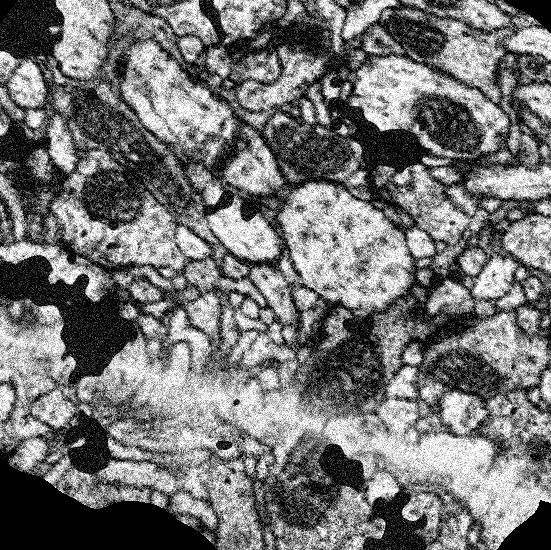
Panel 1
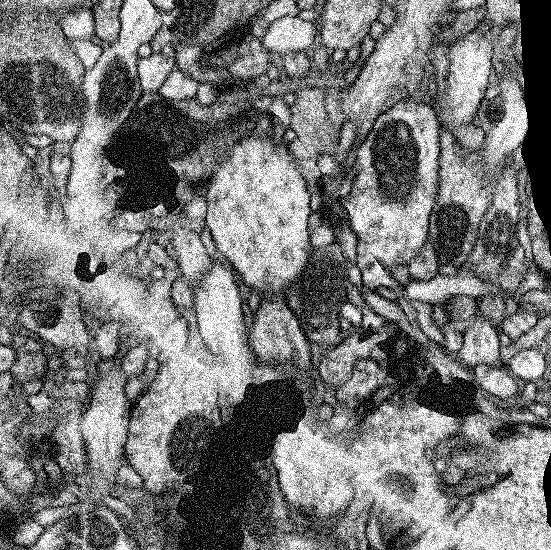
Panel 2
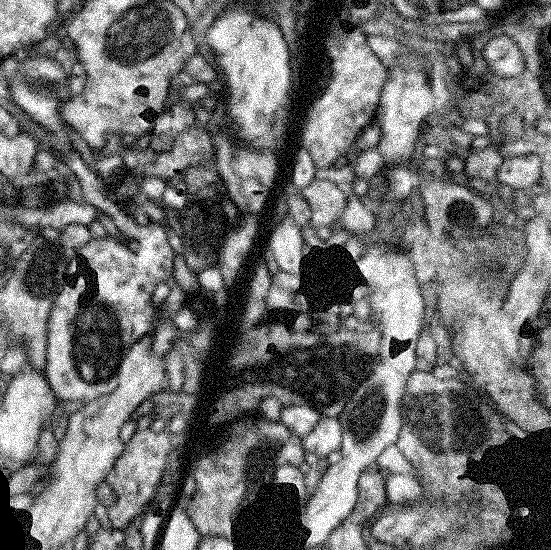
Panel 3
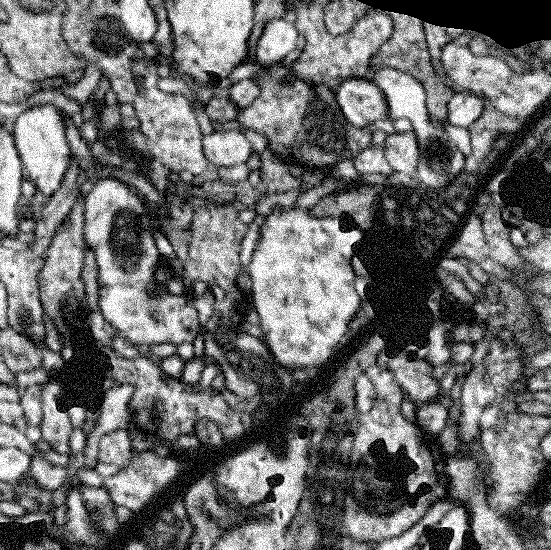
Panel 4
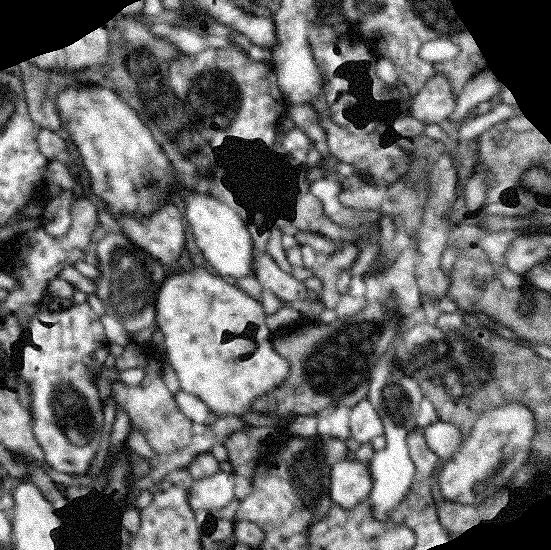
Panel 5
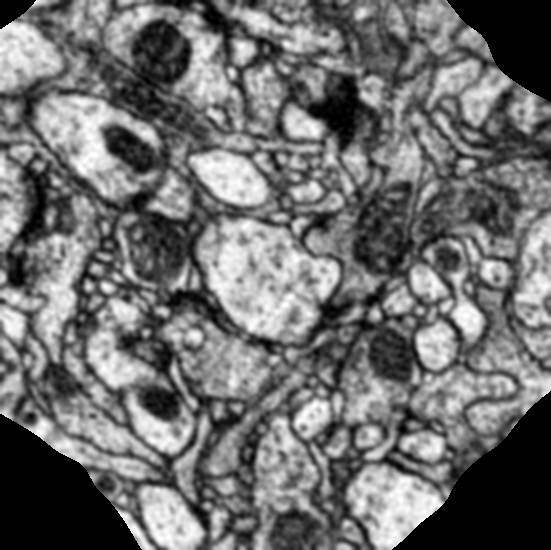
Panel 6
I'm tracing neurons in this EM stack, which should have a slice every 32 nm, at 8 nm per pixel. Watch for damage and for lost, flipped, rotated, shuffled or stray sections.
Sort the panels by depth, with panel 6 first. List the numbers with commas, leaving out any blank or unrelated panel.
6, 4, 5, 1, 2, 3

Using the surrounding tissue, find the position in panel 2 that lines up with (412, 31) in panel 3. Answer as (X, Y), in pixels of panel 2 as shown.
(101, 494)

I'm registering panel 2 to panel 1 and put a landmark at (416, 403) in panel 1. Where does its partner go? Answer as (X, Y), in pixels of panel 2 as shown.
(169, 64)

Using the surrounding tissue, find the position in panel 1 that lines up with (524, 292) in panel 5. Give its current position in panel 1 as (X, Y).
(221, 536)

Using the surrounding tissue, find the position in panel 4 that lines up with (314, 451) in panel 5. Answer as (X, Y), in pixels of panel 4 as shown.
(340, 145)

